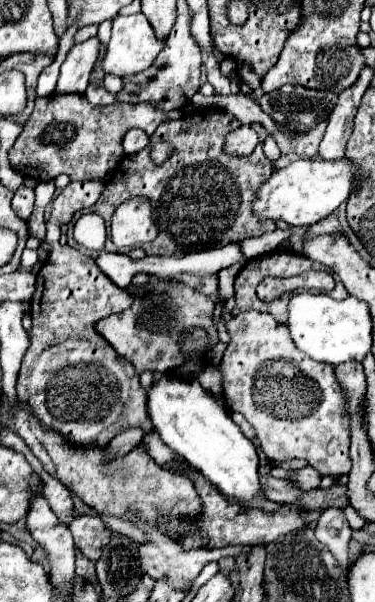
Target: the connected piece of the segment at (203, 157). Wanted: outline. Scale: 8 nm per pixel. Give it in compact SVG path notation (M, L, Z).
M221 108L205 110L207 112L187 114L179 120L165 120L153 132L151 144L159 140L169 140L175 146L173 156L165 164L153 166L149 158L149 148L123 156L119 166L113 170L113 176L107 182L107 188L101 194L99 202L91 209L76 212L67 224L67 243L75 245L73 227L82 214L95 212L109 224L115 208L135 194L145 196L155 204L155 216L157 222L161 222L161 242L145 244L143 248L147 254L183 256L197 250L227 246L237 240L255 238L275 230L277 226L273 220L259 222L251 210L251 202L255 196L253 190L257 192L261 182L273 172L273 162L269 162L263 154L263 140L267 136L267 130L261 124L253 122L251 128L255 128L255 132L259 134L259 144L255 152L245 158L229 158L227 154L223 154L223 140L229 132L239 128L241 122Z

